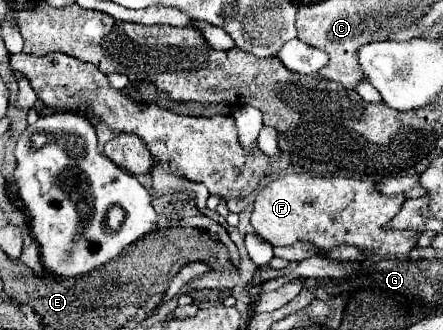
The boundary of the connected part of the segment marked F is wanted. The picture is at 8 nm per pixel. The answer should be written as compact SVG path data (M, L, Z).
M307 173L281 175L259 191L251 213L251 225L255 233L273 247L305 241L327 251L341 243L349 243L369 255L375 255L381 249L383 255L405 255L415 247L419 233L387 227L387 223L399 213L403 201L405 197L401 195L387 197L379 193L377 185L369 180L313 177Z

